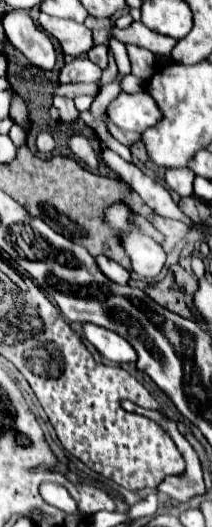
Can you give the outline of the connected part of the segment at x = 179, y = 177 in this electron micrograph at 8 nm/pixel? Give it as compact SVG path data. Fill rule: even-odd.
M183 167L183 169L167 169L167 173L165 173L167 185L175 193L179 193L181 197L193 195L193 179L195 179L195 173L189 167Z

